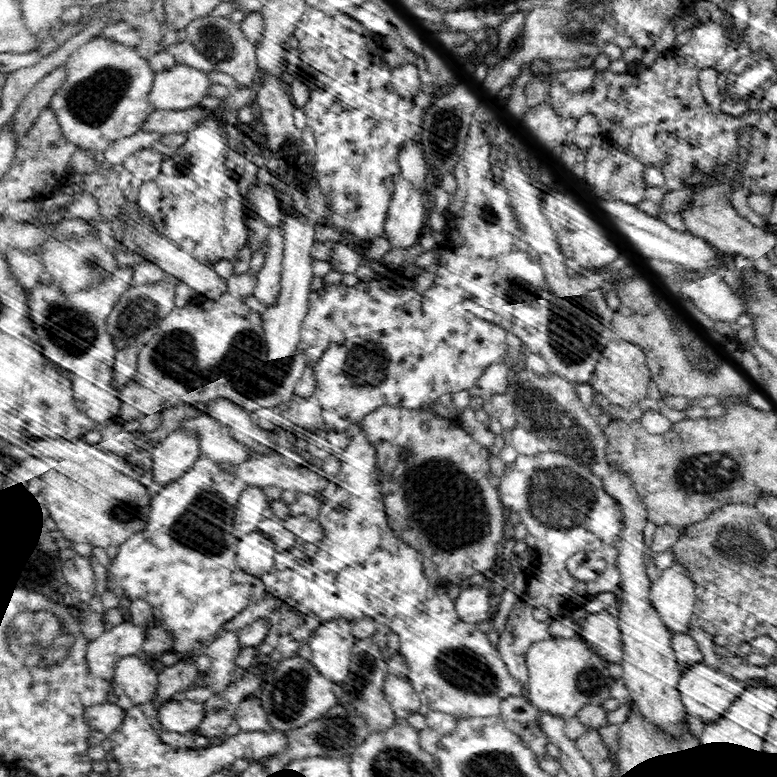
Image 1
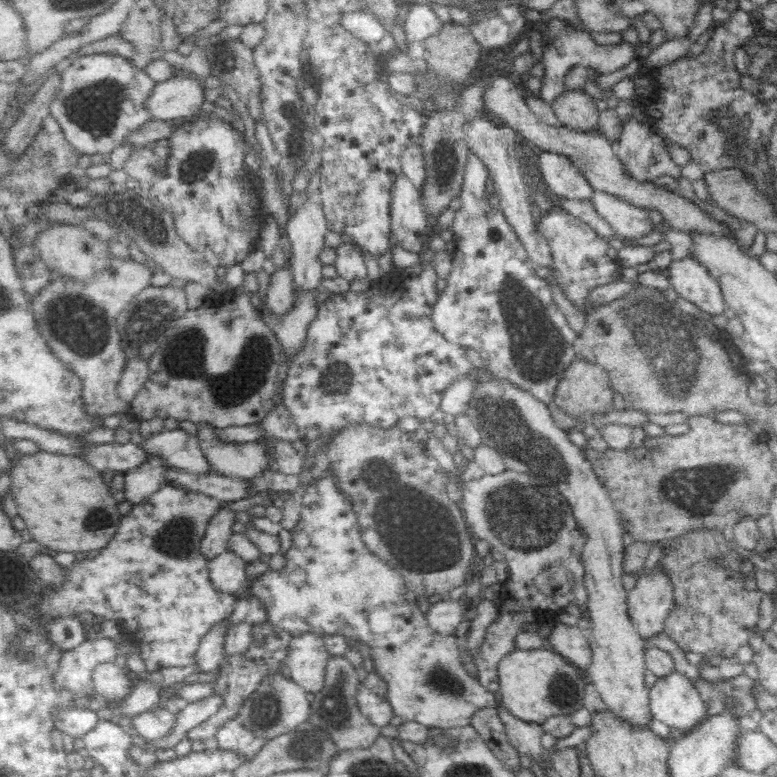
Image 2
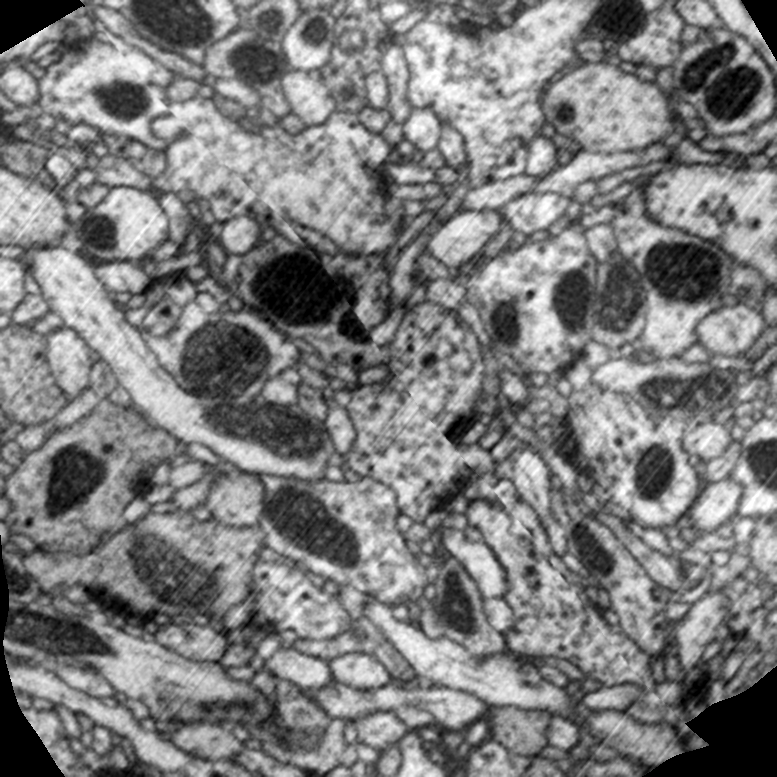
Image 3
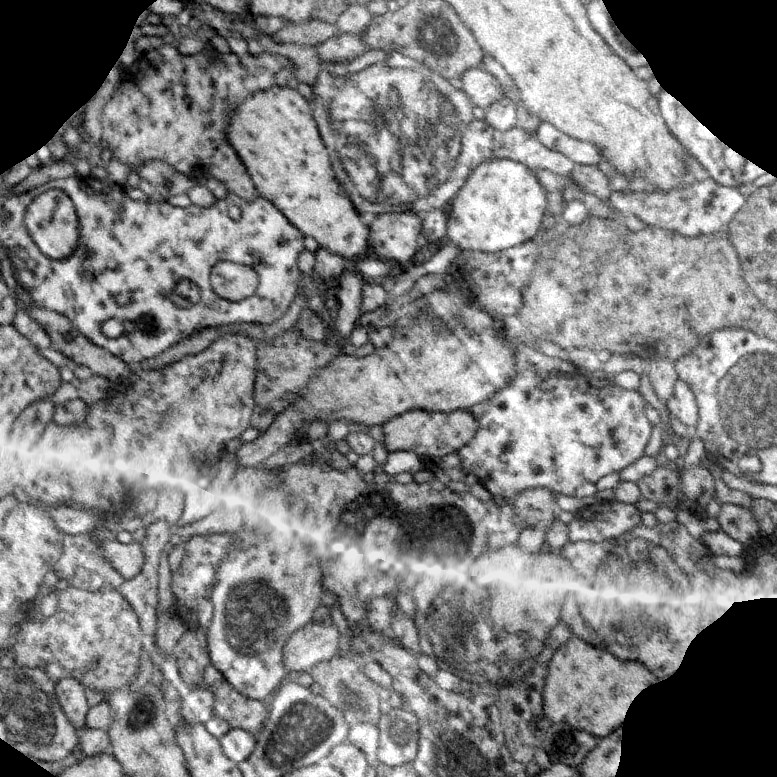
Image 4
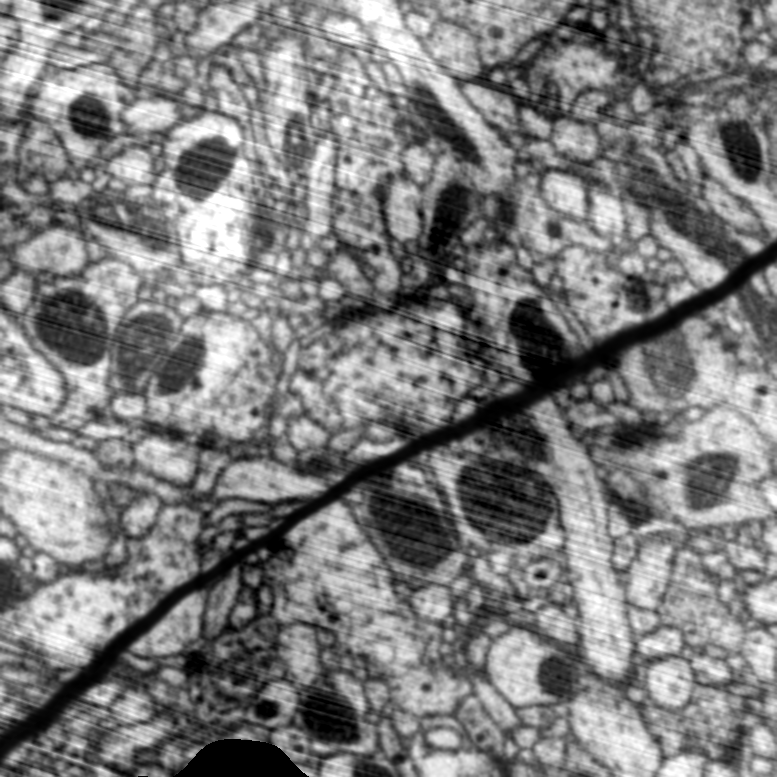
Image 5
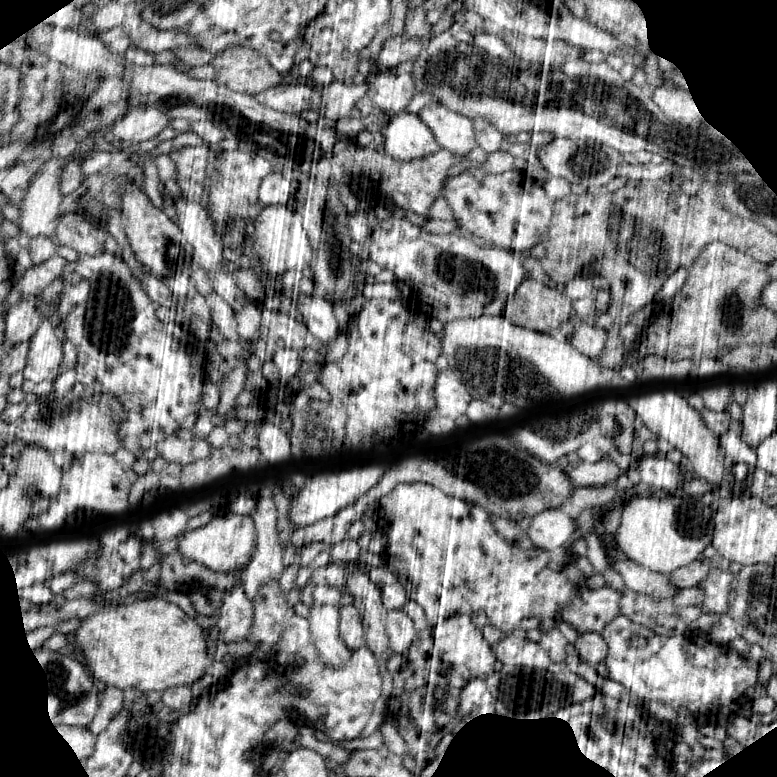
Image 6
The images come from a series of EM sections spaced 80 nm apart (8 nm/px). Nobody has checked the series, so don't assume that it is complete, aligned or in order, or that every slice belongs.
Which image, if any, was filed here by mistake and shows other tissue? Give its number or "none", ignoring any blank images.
4

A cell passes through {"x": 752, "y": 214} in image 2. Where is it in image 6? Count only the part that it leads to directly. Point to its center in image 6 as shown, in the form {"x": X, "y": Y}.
{"x": 554, "y": 53}

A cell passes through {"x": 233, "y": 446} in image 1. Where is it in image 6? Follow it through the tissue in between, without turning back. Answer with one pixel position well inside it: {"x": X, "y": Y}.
{"x": 225, "y": 545}

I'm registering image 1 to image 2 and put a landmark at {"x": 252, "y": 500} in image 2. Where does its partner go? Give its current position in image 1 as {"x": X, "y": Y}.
{"x": 279, "y": 486}

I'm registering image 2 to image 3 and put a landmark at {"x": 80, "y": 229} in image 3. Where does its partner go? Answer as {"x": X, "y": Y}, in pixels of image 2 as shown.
{"x": 577, "y": 701}

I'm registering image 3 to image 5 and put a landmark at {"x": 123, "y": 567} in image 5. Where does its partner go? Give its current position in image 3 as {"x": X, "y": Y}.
{"x": 530, "y": 94}

